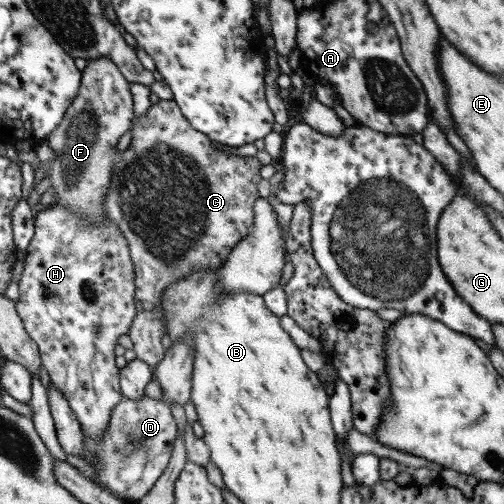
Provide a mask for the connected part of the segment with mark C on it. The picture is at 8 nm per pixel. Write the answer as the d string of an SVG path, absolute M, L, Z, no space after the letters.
M174 98L151 104L145 114L134 119L131 132L130 145L122 152L114 168L112 183L104 196L104 203L110 220L118 224L130 242L135 265L138 317L127 335L136 359L152 366L153 377L146 386L146 394L151 398L163 399L163 389L154 376L154 370L166 358L167 353L161 342L167 330L167 323L163 319L163 297L170 292L172 286L185 282L198 273L198 270L219 269L233 249L251 234L255 224L255 202L260 197L259 170L263 164L257 157L227 153L215 147L211 138L203 131L195 130Z

